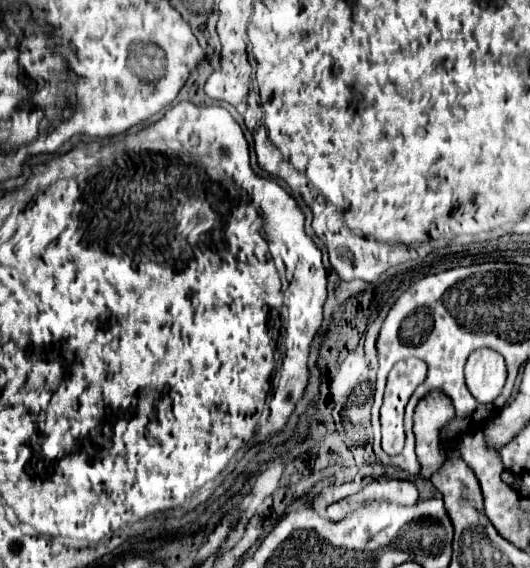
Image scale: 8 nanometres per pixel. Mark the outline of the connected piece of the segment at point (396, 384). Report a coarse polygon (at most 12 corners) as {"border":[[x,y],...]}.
{"border":[[418,358],[396,362],[388,374],[382,450],[404,444],[404,408],[426,378]]}

